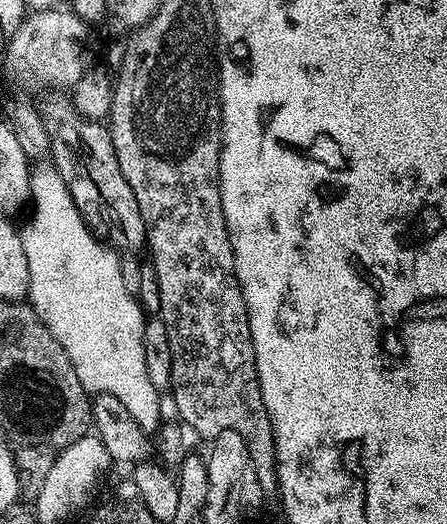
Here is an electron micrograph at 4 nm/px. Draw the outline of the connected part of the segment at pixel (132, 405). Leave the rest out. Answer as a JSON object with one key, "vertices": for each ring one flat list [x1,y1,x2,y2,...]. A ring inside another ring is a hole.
{"vertices":[[46,163,43,169,35,168,30,175,30,201,34,205,34,214,30,217,30,226,24,229,22,233,22,246,28,255,28,275,30,276,30,292,28,294,28,301,35,313,38,314,39,319,50,328,50,334,56,339,56,343,60,343,60,347,64,347,64,351,68,355,68,359,72,363,72,367,76,371,76,375,80,379,82,386,86,388,91,394,97,395,100,393,107,393,108,395,116,395,116,399,120,399,120,403,124,403,124,407,132,415,132,419,136,419,136,423,142,429,147,431,154,431,159,428,162,417,162,405,158,402,160,391,156,387,152,387,152,379,148,379,148,367,144,367,144,327,146,321,142,308,136,300,135,294,130,293,124,287,123,276,121,274,122,261,117,257,113,248,107,247,105,249,103,242,95,237,90,232,90,228,86,225,86,221,80,215,80,211,76,207,76,203,72,199,72,195,68,191,68,187,60,179,60,175,50,163]]}

